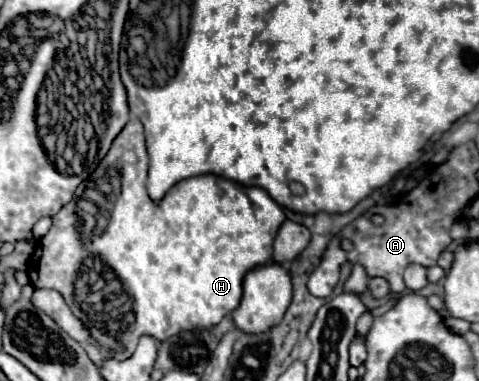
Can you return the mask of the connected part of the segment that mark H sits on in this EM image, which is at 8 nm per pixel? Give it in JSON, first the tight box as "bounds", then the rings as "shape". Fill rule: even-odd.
{"bounds":[28,118,286,360],"shape":[[[130,118],[128,124],[122,128],[122,132],[116,136],[116,140],[112,142],[112,148],[108,150],[108,154],[104,156],[103,160],[99,163],[96,172],[92,176],[103,176],[106,173],[106,168],[116,168],[122,176],[122,190],[120,190],[120,196],[112,208],[112,216],[110,216],[110,222],[108,222],[108,228],[104,229],[102,234],[98,236],[92,234],[88,238],[88,242],[82,238],[82,230],[80,230],[80,216],[78,216],[78,230],[76,230],[76,224],[64,224],[64,210],[60,214],[54,216],[54,224],[52,228],[48,230],[48,234],[38,242],[38,248],[34,250],[32,254],[32,260],[30,260],[30,266],[28,266],[28,276],[32,280],[32,284],[36,288],[52,288],[52,290],[58,290],[66,302],[72,306],[72,310],[82,318],[82,322],[90,328],[92,336],[98,340],[100,344],[100,352],[104,356],[114,356],[118,360],[124,360],[126,356],[130,356],[130,352],[134,352],[136,344],[138,344],[138,336],[144,336],[144,334],[150,334],[154,336],[156,340],[166,340],[166,336],[172,336],[172,334],[178,334],[180,330],[190,330],[190,328],[210,328],[214,324],[218,324],[226,314],[230,314],[238,304],[240,304],[240,298],[242,298],[242,278],[244,274],[254,268],[254,266],[260,266],[260,264],[266,264],[270,258],[272,258],[272,242],[274,242],[274,236],[276,236],[276,230],[280,228],[280,224],[286,220],[284,216],[284,210],[270,198],[270,194],[262,188],[256,188],[256,186],[242,186],[238,182],[232,182],[232,180],[226,180],[222,176],[216,176],[216,174],[202,174],[202,176],[194,176],[194,178],[186,178],[186,180],[180,180],[178,184],[174,184],[166,196],[160,200],[160,202],[154,202],[148,192],[146,192],[146,176],[148,176],[148,152],[146,152],[146,142],[144,142],[144,128],[142,128],[142,122],[138,118]],[[90,278],[100,278],[100,284],[90,284]],[[130,298],[132,298],[132,312],[134,312],[134,324],[130,324]]]}

